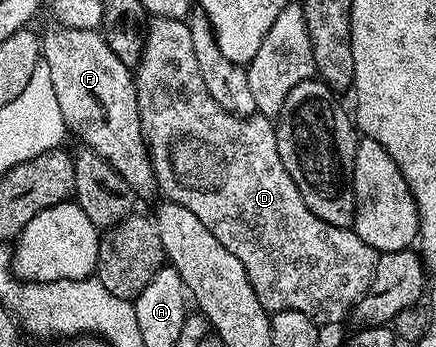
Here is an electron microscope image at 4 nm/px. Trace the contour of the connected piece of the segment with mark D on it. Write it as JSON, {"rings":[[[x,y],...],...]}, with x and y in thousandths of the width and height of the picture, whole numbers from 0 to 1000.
{"rings":[[[360,49],[342,58],[339,75],[330,89],[326,118],[326,159],[312,184],[312,213],[307,216],[307,242],[312,245],[312,280],[317,282],[317,311],[321,314],[321,349],[326,352],[326,380],[335,389],[335,418],[344,429],[344,458],[353,467],[353,524],[365,553],[374,550],[378,571],[394,585],[411,585],[431,602],[440,602],[440,614],[450,614],[450,625],[459,625],[459,637],[468,637],[468,648],[477,648],[477,660],[486,671],[486,683],[495,683],[495,695],[505,695],[505,706],[514,706],[514,718],[523,718],[523,729],[534,729],[550,749],[550,764],[560,764],[560,787],[569,787],[569,810],[578,810],[578,821],[587,833],[587,856],[596,856],[596,879],[606,879],[606,890],[615,899],[633,896],[686,896],[697,902],[718,931],[745,937],[745,931],[775,931],[784,916],[800,911],[810,899],[812,885],[828,867],[830,847],[849,830],[849,813],[858,795],[858,778],[867,761],[869,726],[858,723],[835,695],[826,695],[826,683],[803,654],[773,654],[771,648],[752,648],[752,637],[734,637],[734,625],[725,625],[725,614],[716,614],[716,602],[706,602],[706,591],[697,591],[697,579],[688,568],[688,545],[679,545],[679,522],[670,522],[670,510],[661,499],[661,487],[651,487],[651,464],[642,464],[642,441],[633,418],[633,366],[626,352],[608,331],[589,326],[571,337],[548,337],[528,320],[518,320],[486,280],[486,268],[477,268],[477,245],[468,245],[468,222],[459,222],[459,187],[450,179],[450,141],[440,141],[440,95],[436,92],[433,63],[413,55],[365,55]]]}

